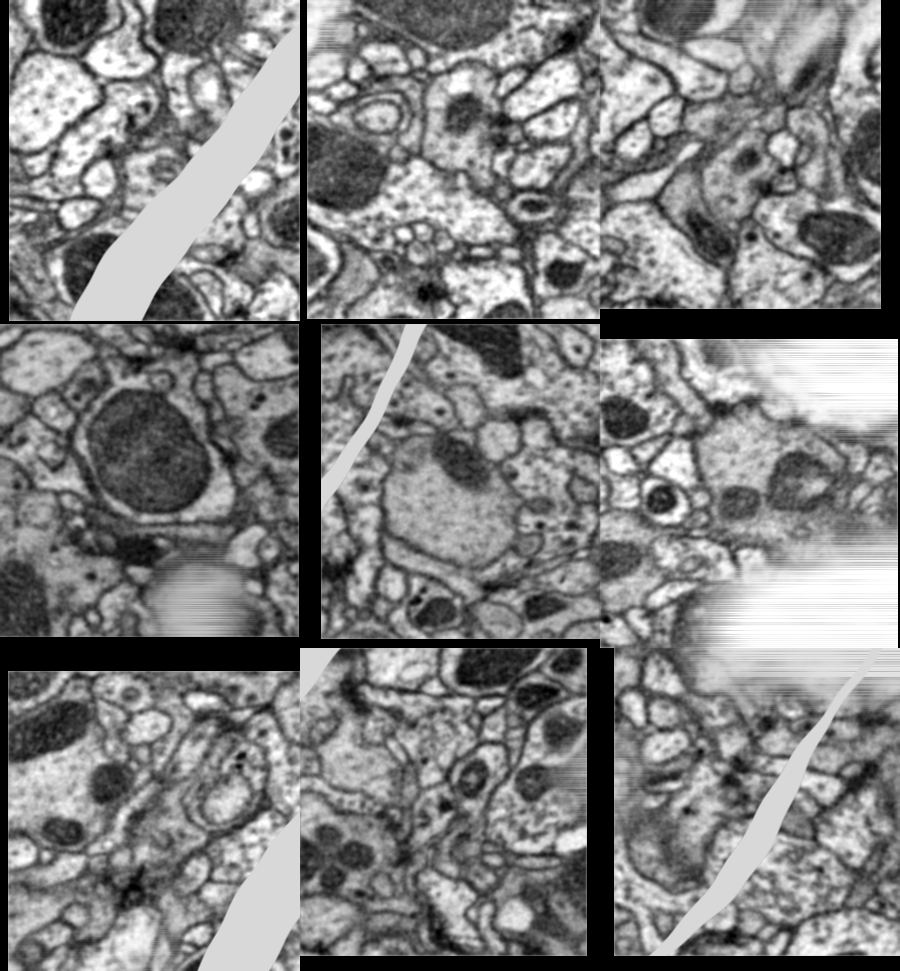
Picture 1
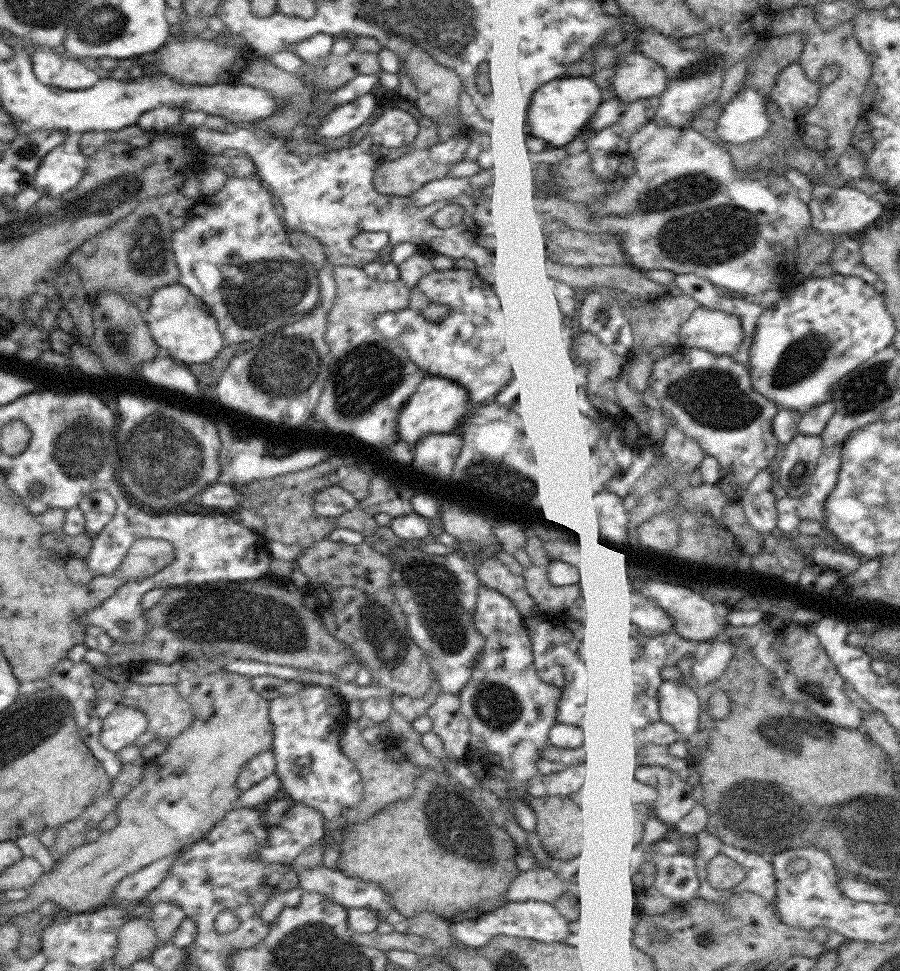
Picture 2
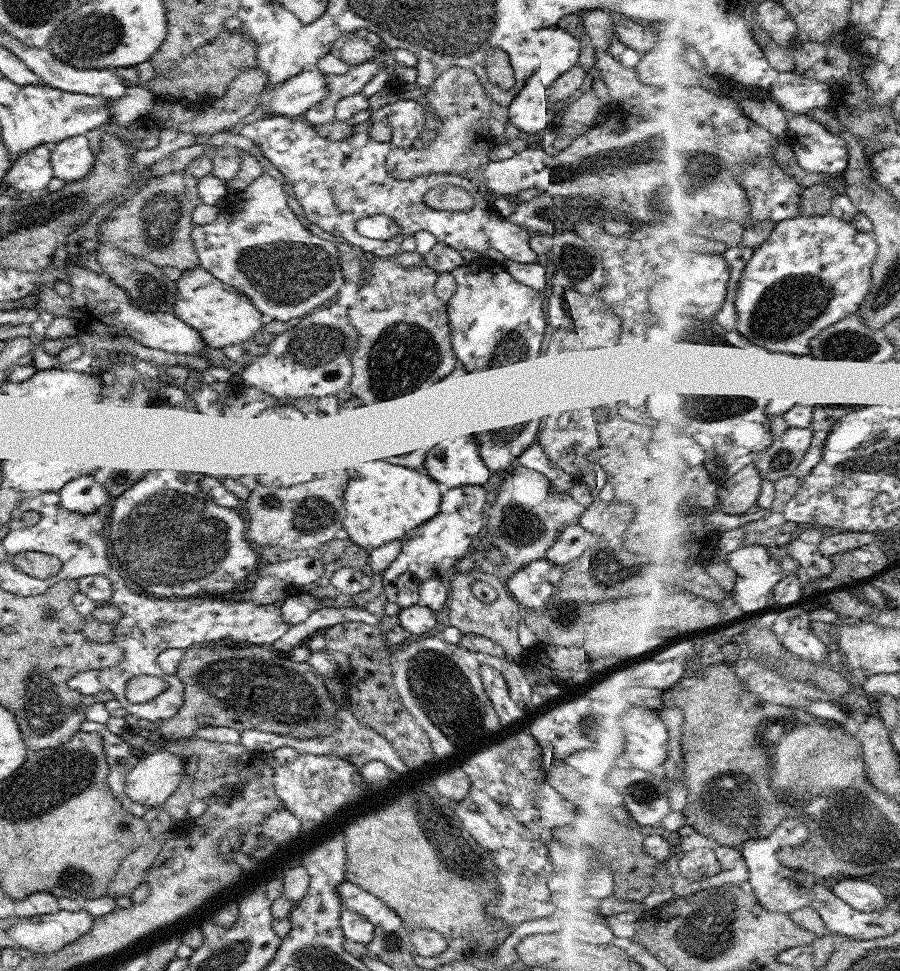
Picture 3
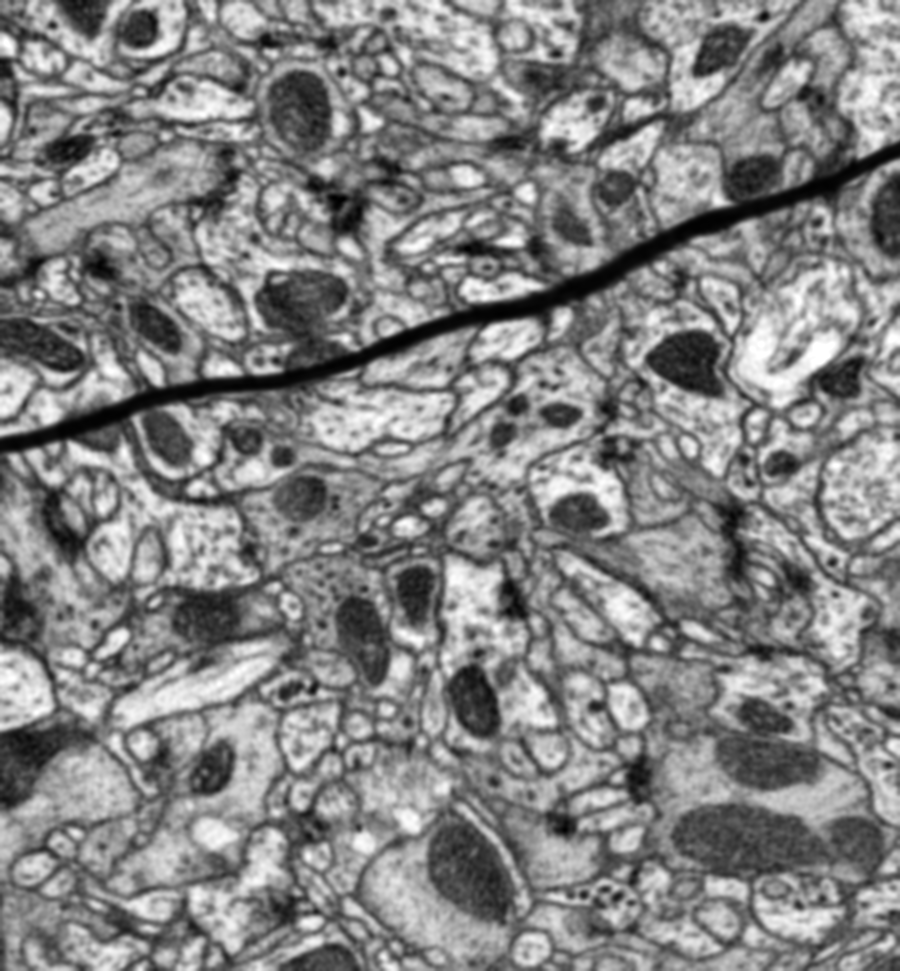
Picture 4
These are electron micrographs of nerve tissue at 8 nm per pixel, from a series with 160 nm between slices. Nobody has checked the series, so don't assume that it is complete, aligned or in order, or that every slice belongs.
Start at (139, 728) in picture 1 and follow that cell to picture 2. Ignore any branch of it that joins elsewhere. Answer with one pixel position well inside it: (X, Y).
(123, 726)

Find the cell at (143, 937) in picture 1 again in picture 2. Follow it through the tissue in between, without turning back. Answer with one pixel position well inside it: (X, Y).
(75, 944)

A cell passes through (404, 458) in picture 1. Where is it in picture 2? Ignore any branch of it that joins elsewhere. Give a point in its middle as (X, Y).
(444, 849)

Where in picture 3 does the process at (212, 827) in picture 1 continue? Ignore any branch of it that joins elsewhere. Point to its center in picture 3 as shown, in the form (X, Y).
(282, 827)

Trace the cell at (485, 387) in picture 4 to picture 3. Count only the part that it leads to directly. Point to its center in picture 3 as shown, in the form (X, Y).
(428, 552)

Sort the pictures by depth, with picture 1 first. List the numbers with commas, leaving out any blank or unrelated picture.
1, 3, 2, 4

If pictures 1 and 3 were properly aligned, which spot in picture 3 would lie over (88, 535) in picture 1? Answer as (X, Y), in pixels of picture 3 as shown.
(106, 616)

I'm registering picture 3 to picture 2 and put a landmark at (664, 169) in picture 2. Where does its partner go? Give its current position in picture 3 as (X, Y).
(640, 124)

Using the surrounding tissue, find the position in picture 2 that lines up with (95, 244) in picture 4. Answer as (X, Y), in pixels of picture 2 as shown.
(65, 273)

